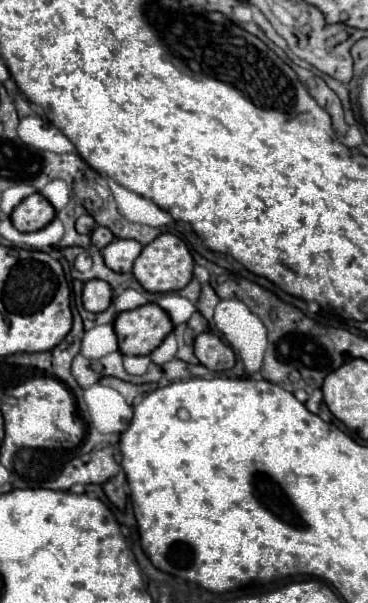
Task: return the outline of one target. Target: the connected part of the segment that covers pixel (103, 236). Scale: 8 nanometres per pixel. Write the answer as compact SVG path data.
M95 226L95 230L91 232L91 244L97 246L99 250L103 250L109 242L113 240L113 234L109 228L103 228L103 226Z

